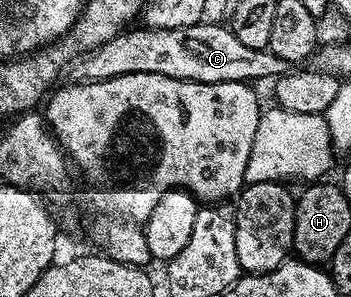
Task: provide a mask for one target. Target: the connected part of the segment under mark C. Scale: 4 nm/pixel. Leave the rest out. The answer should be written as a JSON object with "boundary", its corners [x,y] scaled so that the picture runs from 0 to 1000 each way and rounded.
{"boundary":[[[581,74],[561,88],[516,88],[504,101],[382,91],[325,121],[299,155],[248,178],[211,219],[211,266],[308,269],[345,249],[470,249],[507,269],[547,269],[575,283],[618,276],[729,276],[806,256],[823,239],[812,195],[789,195],[772,165],[698,155],[655,91]]]}

